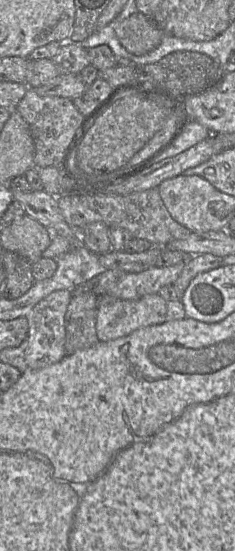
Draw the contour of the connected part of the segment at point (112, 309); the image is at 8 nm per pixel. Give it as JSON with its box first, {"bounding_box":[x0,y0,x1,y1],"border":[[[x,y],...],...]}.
{"bounding_box":[96,294,186,342],"border":[[[150,294],[135,300],[123,300],[109,295],[98,298],[96,331],[101,342],[112,341],[132,332],[152,325],[186,318],[184,305],[180,299],[167,301],[157,294]]]}

